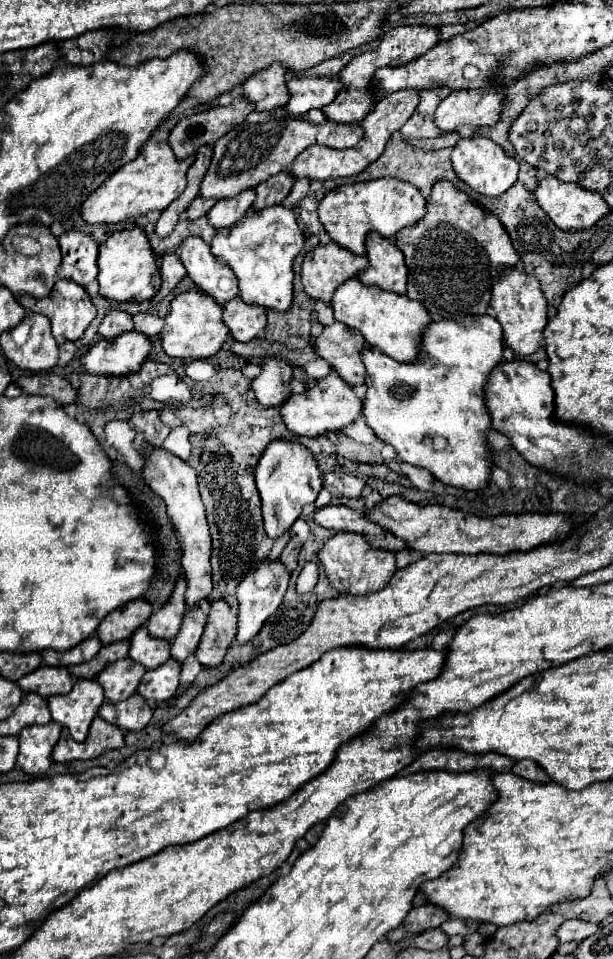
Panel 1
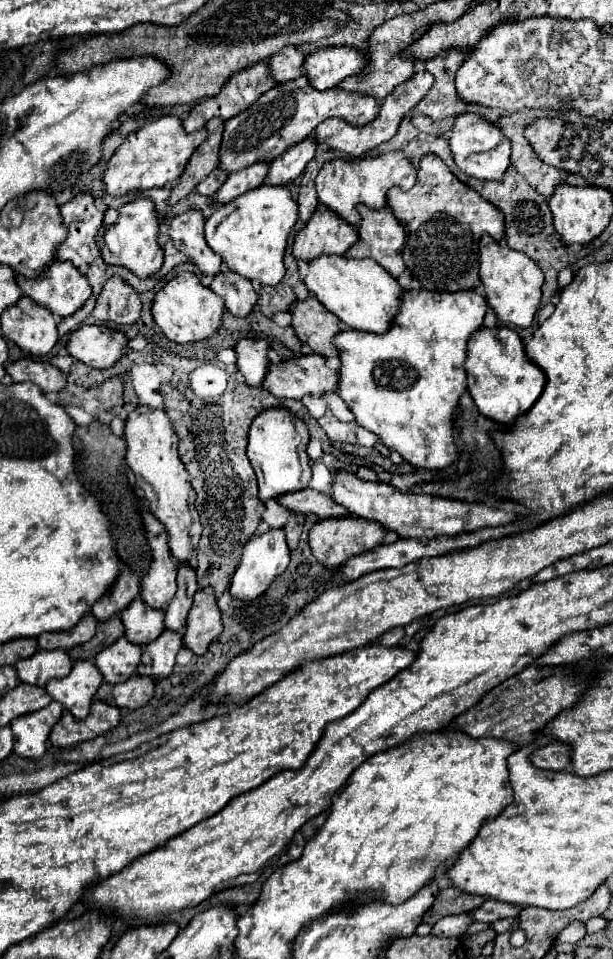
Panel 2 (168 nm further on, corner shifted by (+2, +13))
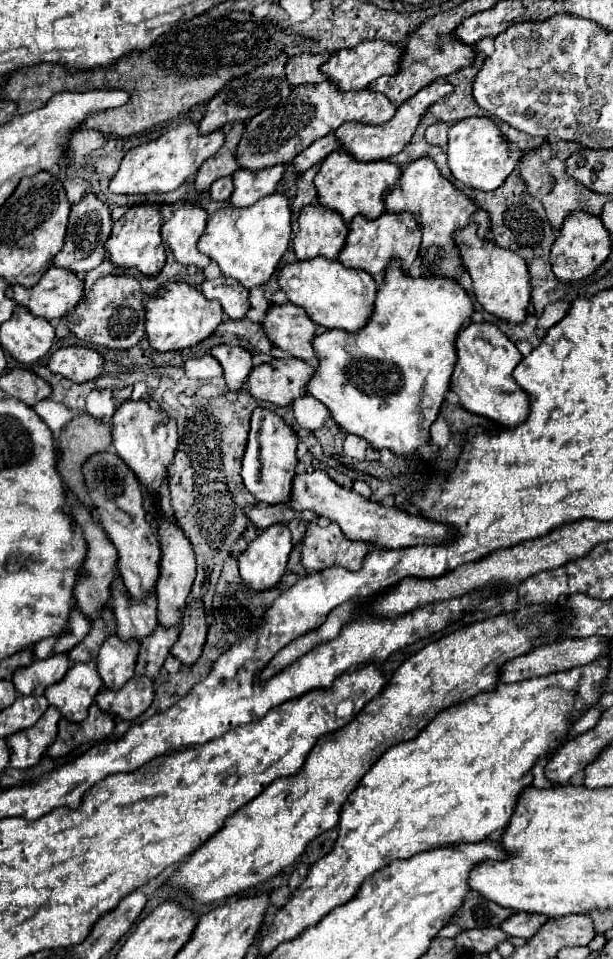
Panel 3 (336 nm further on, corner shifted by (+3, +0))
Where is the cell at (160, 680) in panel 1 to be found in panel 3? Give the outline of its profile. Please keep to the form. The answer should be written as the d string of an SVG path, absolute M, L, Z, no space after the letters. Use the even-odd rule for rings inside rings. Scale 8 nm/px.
M158 625L150 637L142 639L140 641L140 655L136 661L136 675L150 677L150 679L158 677L176 639L178 639L178 629L176 627L166 629L162 625Z

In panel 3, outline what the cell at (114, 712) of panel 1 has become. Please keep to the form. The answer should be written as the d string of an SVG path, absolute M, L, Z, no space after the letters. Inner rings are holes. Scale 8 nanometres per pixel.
M134 675L122 689L102 689L96 695L96 705L102 711L118 715L122 719L136 719L154 701L154 687L148 677Z

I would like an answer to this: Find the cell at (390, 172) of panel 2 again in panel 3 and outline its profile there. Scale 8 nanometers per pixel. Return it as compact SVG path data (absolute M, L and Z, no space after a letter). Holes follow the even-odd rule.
M336 149L322 161L322 167L314 177L314 185L318 189L318 203L338 211L344 223L350 223L354 215L376 219L384 213L384 197L398 185L400 175L402 169L392 161L360 163L352 159L346 151Z

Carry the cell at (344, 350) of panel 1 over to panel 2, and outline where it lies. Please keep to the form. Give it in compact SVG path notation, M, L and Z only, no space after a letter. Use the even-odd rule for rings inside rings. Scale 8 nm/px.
M315 298L307 300L295 300L289 308L293 322L291 328L295 330L297 338L305 342L315 354L321 354L325 358L337 356L337 350L333 350L331 338L339 332L339 318L333 316L321 302Z

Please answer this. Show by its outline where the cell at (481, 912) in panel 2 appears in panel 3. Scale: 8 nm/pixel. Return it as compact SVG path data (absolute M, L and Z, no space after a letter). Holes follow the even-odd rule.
M512 913L504 923L500 923L500 931L506 935L516 935L516 937L532 937L538 927L546 921L546 915L536 915L536 913Z

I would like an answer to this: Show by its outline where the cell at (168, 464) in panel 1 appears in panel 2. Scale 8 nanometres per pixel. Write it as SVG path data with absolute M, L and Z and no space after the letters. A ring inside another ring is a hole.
M137 406L125 420L125 462L135 474L135 484L143 490L149 500L151 514L165 526L169 534L169 550L177 562L189 562L189 552L195 550L201 536L201 522L195 510L195 494L189 486L185 466L181 466L177 454L177 434L165 410L149 406Z

